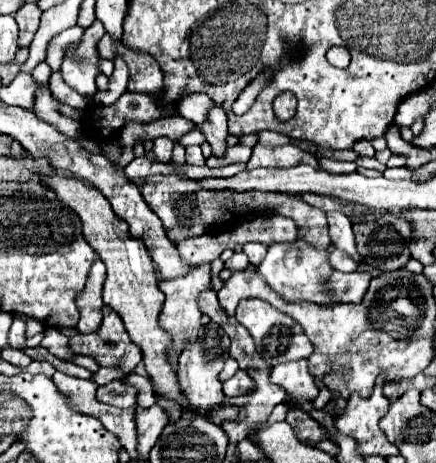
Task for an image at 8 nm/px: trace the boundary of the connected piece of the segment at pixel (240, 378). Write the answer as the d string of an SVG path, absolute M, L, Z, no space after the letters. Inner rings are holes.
M237 371L231 379L227 379L227 381L223 383L223 393L225 393L227 397L241 395L241 393L245 393L245 391L249 391L249 389L253 389L253 381L251 381L251 377L247 375L247 371Z

